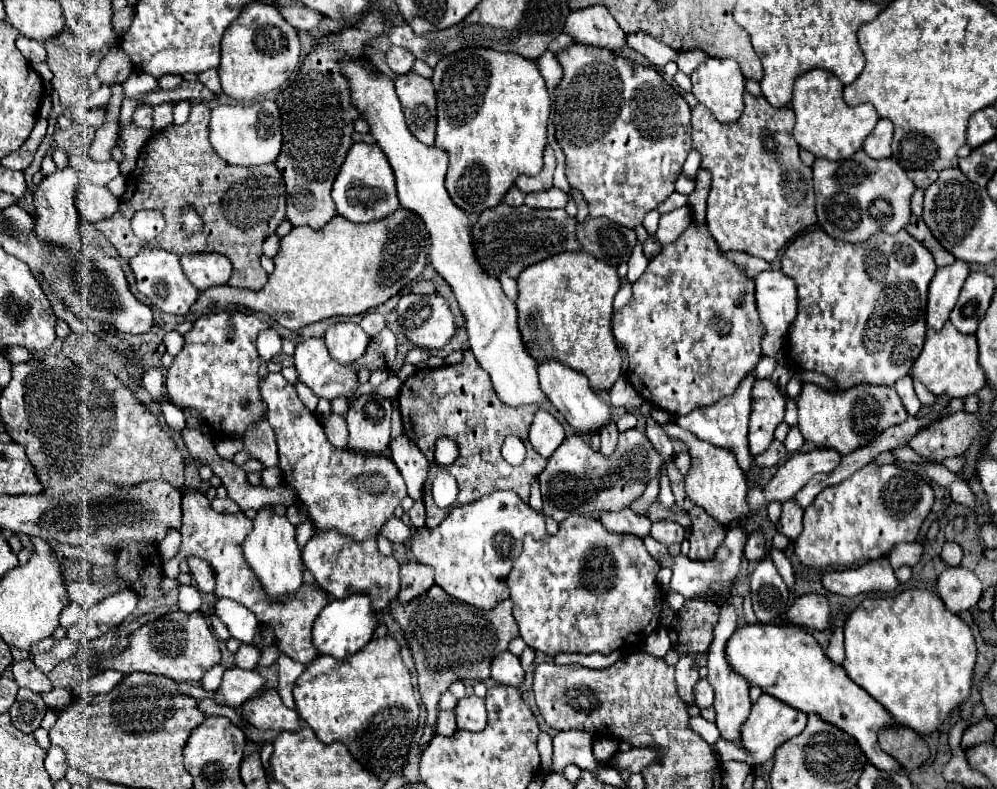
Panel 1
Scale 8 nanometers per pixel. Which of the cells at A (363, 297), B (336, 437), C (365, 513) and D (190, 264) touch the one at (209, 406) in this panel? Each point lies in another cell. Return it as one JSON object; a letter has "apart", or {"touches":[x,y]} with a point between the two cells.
{"A":{"touches":[212,311]},"B":"apart","C":{"touches":[262,399]},"D":"apart"}

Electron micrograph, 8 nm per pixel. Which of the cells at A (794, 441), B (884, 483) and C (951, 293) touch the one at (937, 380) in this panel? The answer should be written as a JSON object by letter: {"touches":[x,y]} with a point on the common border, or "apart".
{"A":"apart","B":"apart","C":{"touches":[940,328]}}

